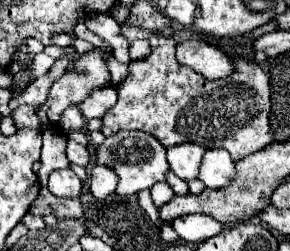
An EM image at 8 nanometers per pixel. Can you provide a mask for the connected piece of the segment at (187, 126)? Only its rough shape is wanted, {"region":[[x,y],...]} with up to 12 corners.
{"region":[[122,24],[152,54],[130,62],[104,136],[152,132],[166,148],[268,146],[266,72],[230,52],[208,80],[174,38]]}

